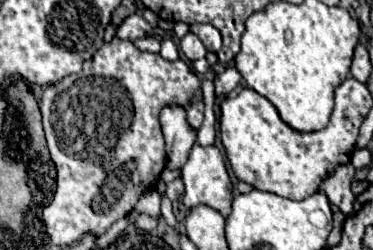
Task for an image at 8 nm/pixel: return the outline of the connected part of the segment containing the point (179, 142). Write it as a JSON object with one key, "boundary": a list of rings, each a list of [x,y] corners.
{"boundary":[[[166,105],[160,111],[160,127],[166,139],[168,169],[182,167],[196,141],[196,129],[186,121],[186,109],[180,105]]]}

